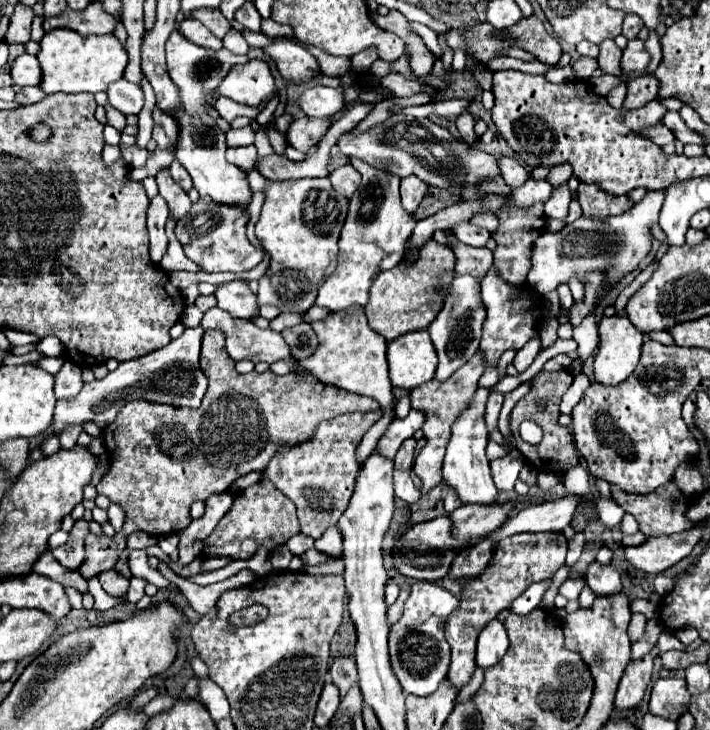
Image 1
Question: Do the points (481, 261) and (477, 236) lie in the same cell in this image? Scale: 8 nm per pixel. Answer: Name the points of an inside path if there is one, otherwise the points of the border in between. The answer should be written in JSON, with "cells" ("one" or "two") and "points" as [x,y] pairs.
{"cells":"two","points":[[450,228],[452,234],[456,236],[456,240],[462,241],[464,244],[470,245],[471,247],[486,247]]}

